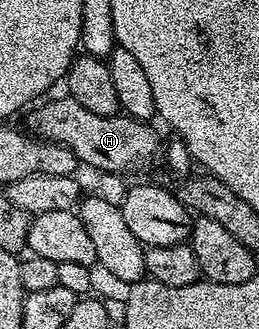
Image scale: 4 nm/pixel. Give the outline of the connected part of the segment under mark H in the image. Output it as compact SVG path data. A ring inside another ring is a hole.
M48 98L43 101L48 103L40 102L31 109L36 111L28 110L25 127L30 134L46 139L48 143L59 143L62 147L70 149L84 168L96 167L96 172L99 173L139 171L154 161L155 154L160 154L161 141L159 145L159 135L151 128L150 122L133 119L130 115L122 113L101 117L101 113L92 113L73 98L62 98Z

